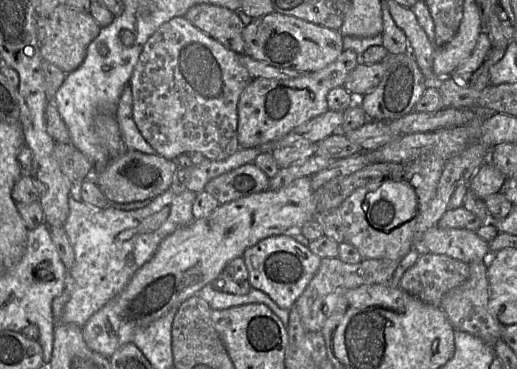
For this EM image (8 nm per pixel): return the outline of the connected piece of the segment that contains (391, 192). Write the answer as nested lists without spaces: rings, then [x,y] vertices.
[[[388,178],[383,181],[380,187],[372,192],[375,198],[388,201],[380,206],[385,210],[388,223],[380,231],[389,231],[396,228],[411,219],[418,213],[418,198],[414,188],[403,179]]]

